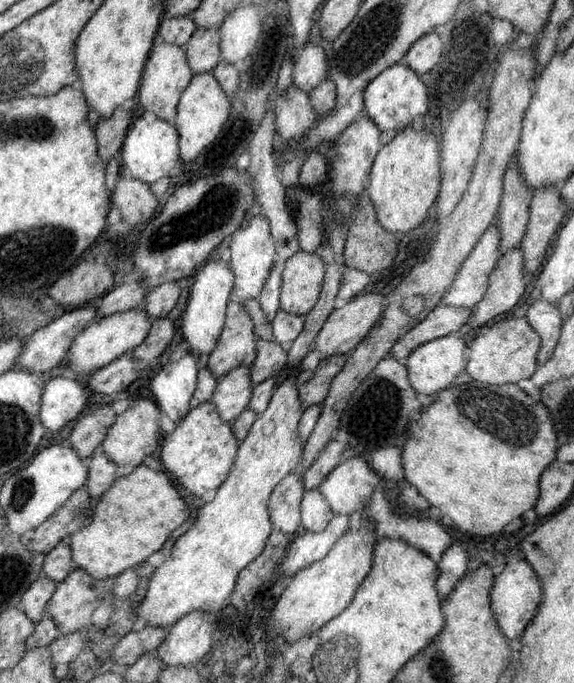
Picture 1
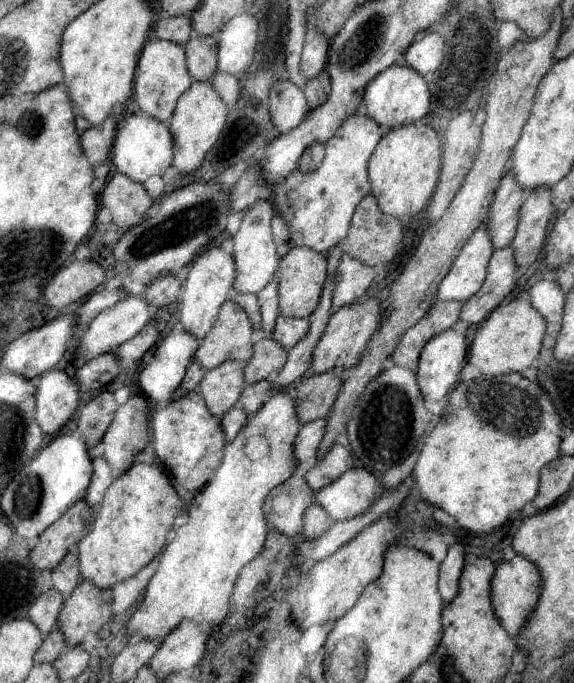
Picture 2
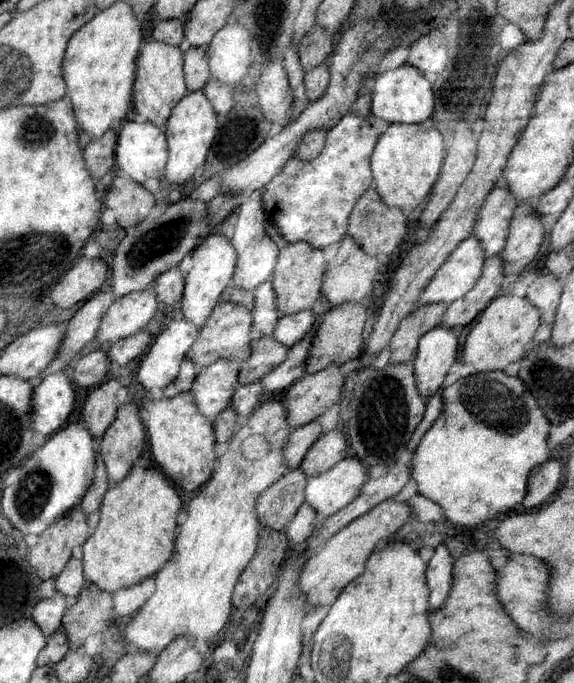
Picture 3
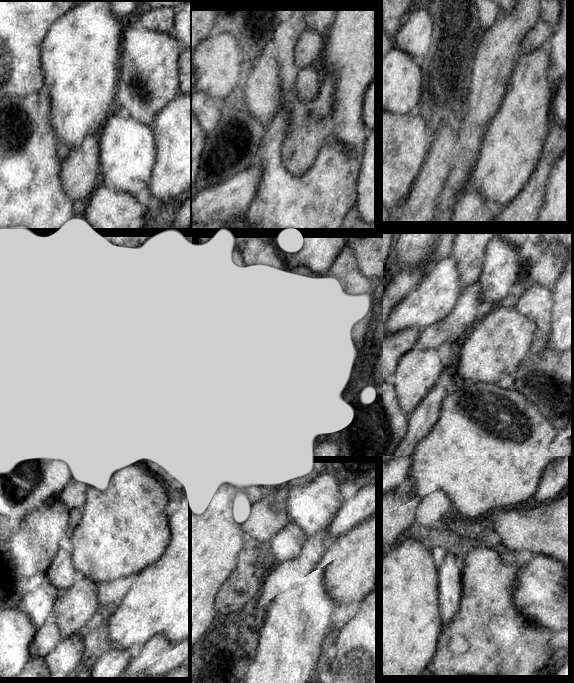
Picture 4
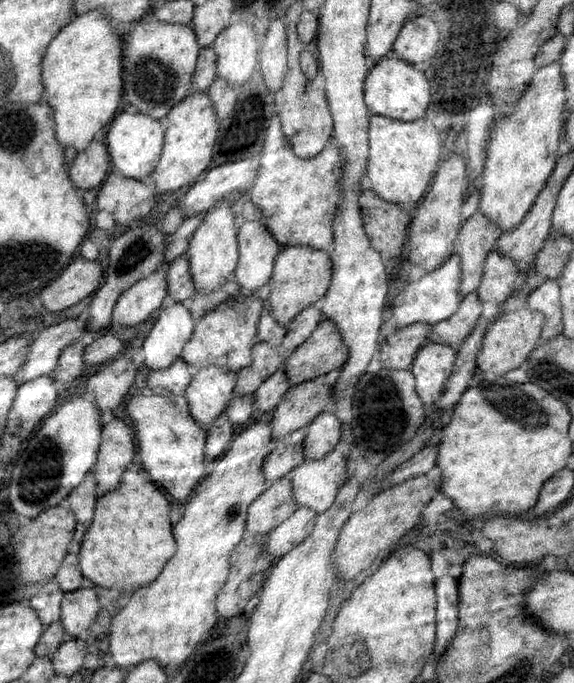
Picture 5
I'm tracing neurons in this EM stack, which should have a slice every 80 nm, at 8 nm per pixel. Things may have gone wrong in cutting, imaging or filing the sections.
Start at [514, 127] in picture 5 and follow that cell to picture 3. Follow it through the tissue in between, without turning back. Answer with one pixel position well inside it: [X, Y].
[538, 164]

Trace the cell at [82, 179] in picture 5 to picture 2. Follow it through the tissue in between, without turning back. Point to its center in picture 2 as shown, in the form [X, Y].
[98, 141]

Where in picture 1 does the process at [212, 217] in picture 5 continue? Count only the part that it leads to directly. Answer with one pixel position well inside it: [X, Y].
[203, 324]

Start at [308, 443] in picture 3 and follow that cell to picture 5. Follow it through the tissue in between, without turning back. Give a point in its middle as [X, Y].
[285, 457]

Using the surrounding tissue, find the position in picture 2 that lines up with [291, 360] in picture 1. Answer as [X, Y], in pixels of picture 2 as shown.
[294, 363]

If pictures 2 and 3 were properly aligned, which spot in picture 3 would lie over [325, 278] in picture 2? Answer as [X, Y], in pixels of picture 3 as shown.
[324, 270]

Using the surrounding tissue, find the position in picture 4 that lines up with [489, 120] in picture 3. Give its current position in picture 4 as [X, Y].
[469, 106]

